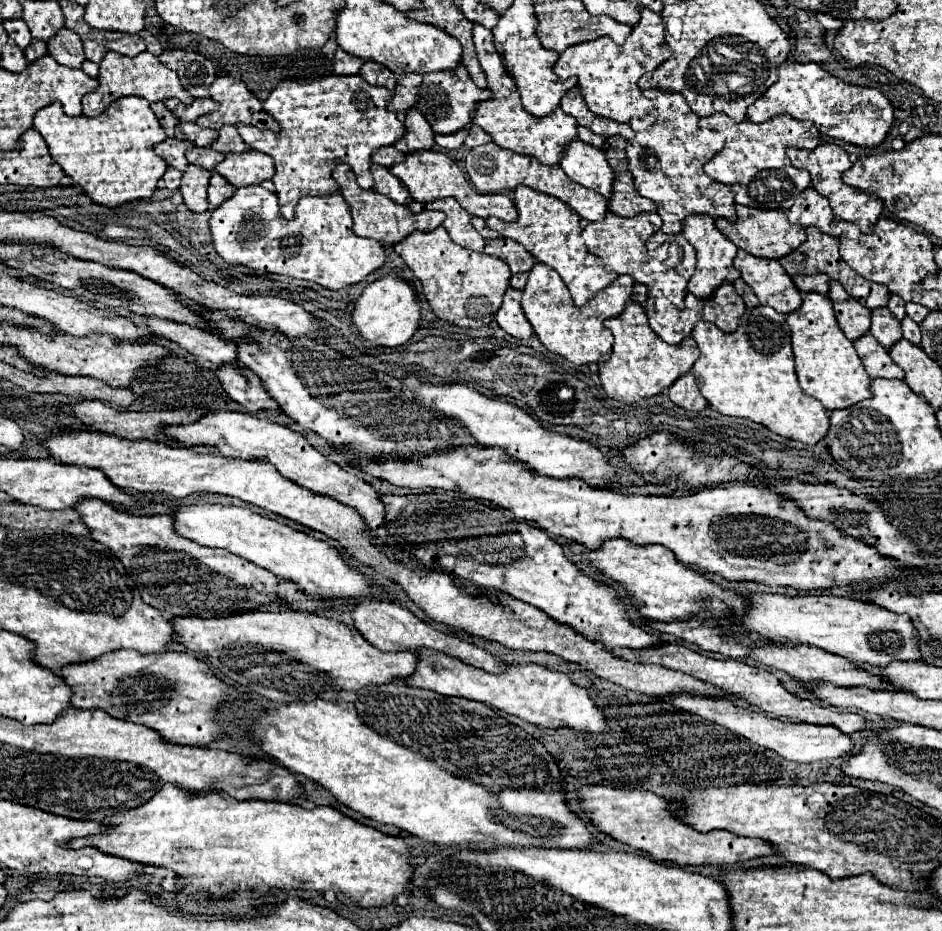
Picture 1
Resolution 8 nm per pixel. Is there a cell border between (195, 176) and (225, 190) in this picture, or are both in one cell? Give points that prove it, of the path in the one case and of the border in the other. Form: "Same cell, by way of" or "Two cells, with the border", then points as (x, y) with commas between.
Two cells, with the border (211, 210), (207, 198), (207, 188), (212, 176), (212, 172)

